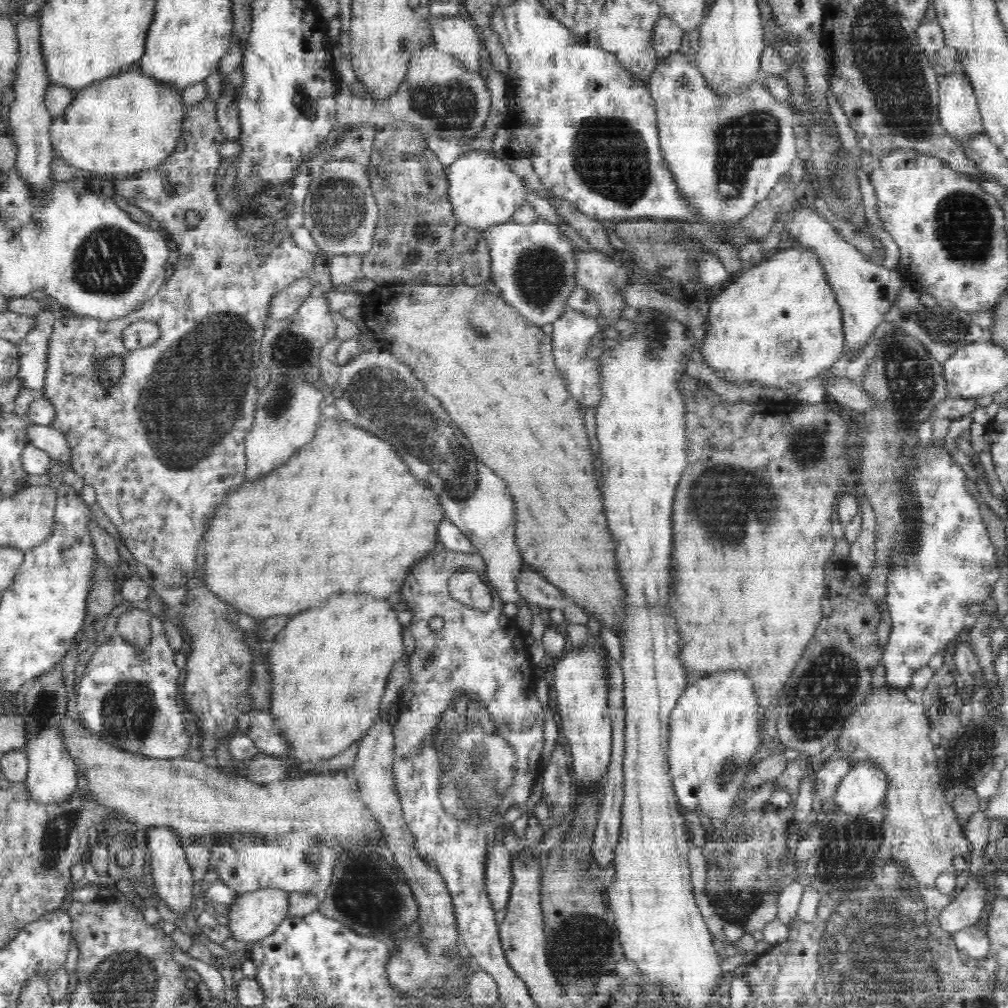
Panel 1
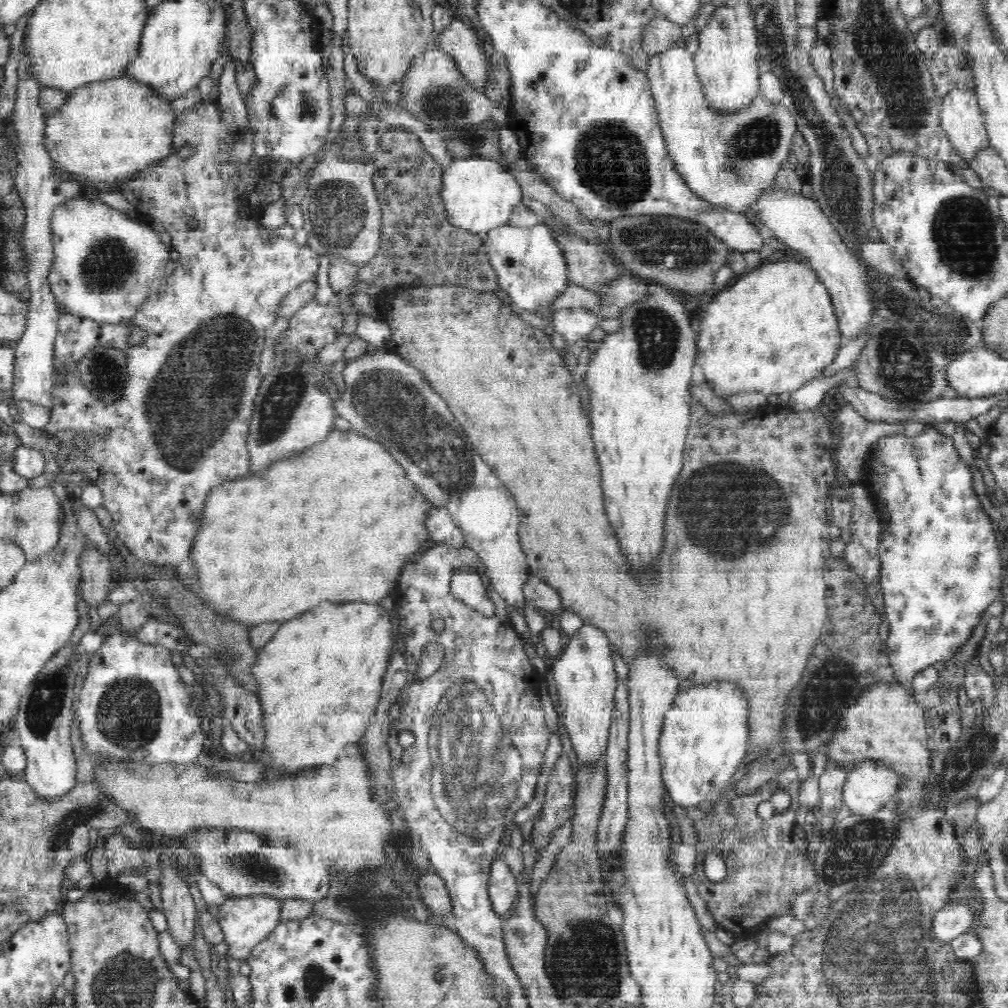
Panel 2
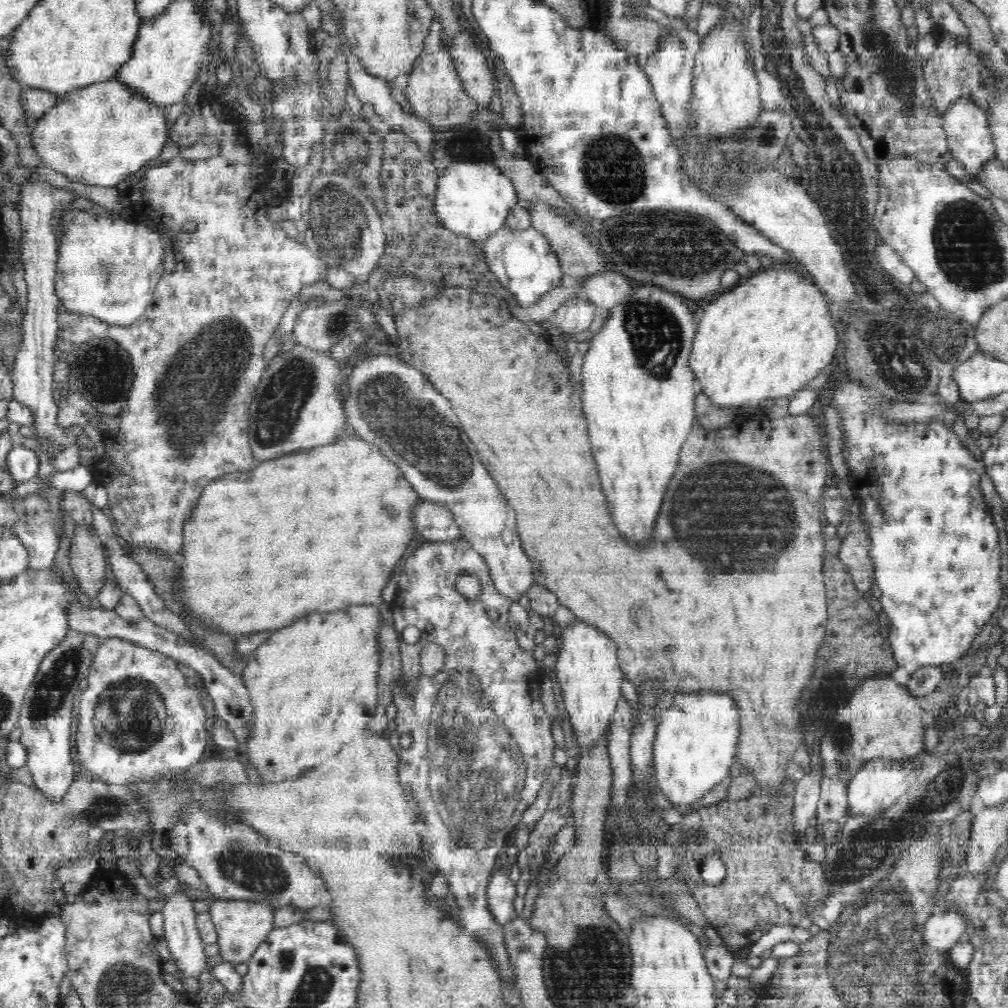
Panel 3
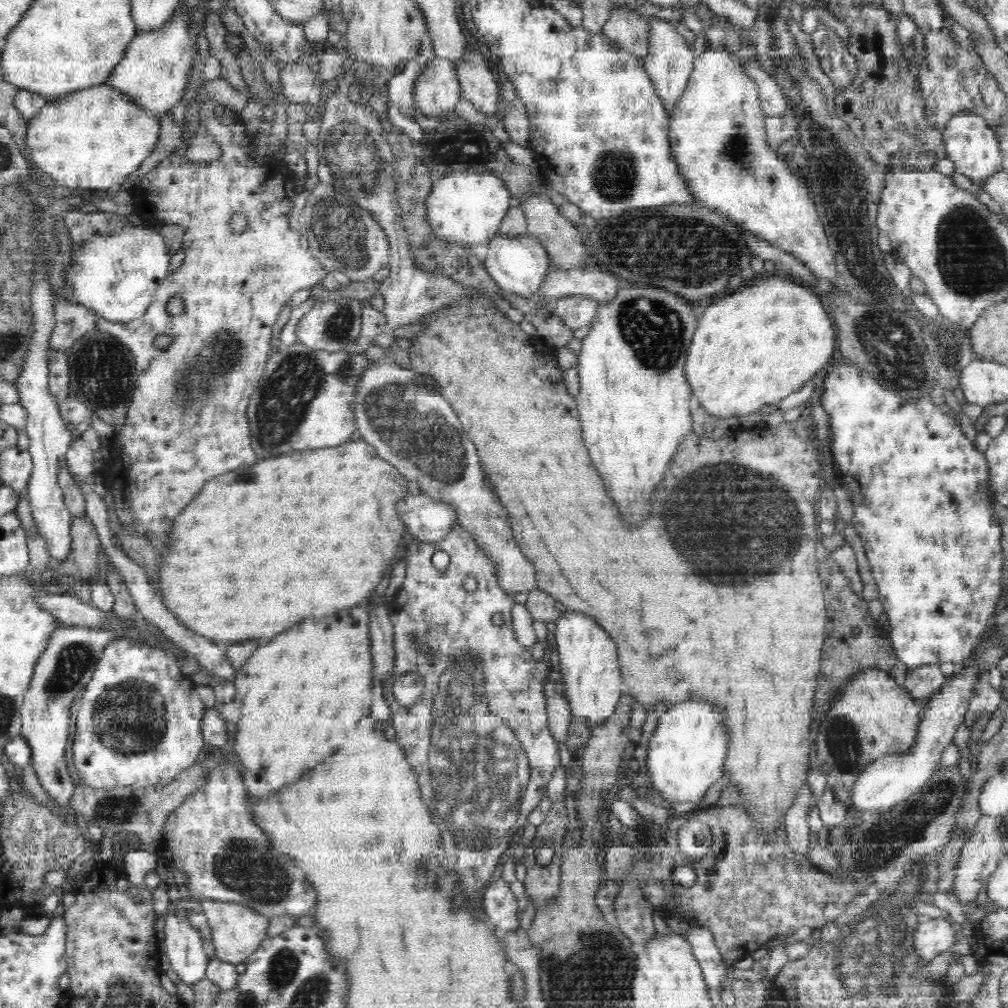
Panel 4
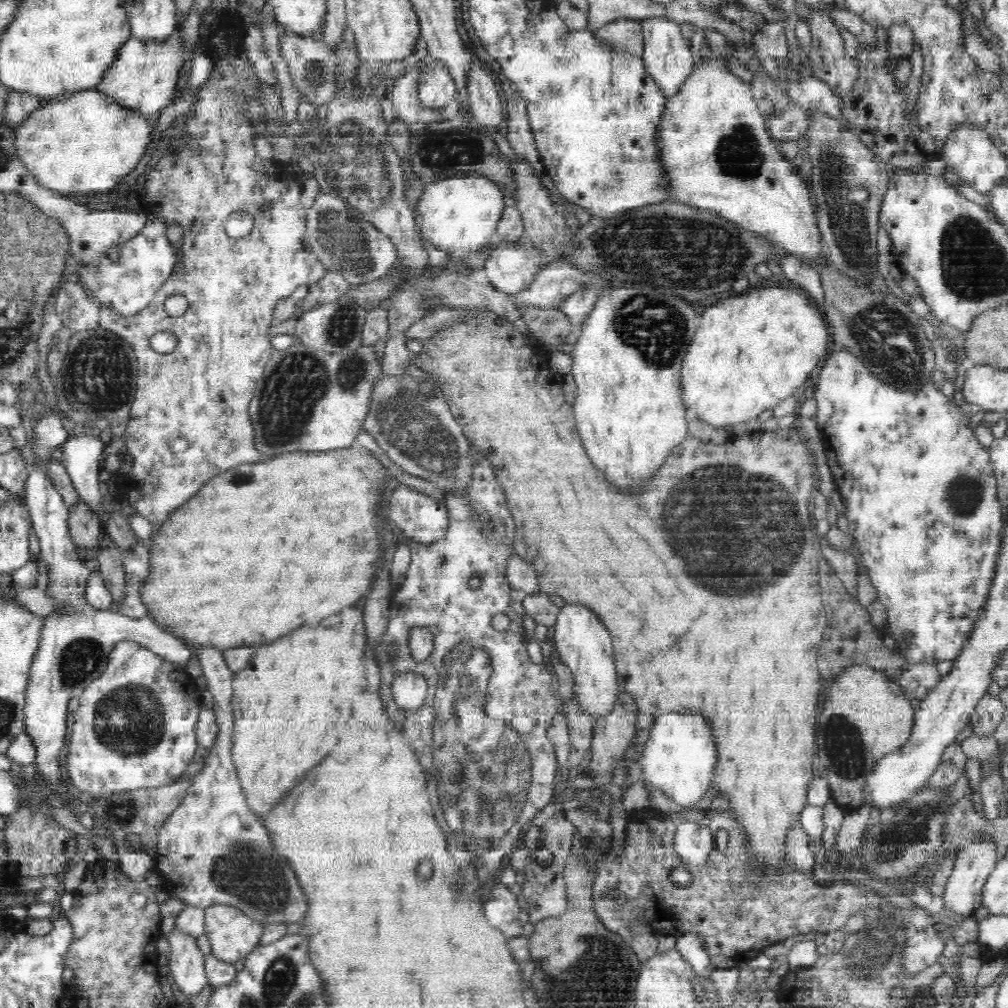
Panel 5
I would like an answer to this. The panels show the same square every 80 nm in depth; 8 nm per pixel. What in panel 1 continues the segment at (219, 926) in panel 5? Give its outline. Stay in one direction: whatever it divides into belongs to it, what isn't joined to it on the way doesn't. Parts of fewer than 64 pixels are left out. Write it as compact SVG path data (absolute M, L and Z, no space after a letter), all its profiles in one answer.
M260 888L236 897L236 900L230 905L230 912L225 920L234 940L255 943L266 936L270 936L288 916L289 895L285 889Z

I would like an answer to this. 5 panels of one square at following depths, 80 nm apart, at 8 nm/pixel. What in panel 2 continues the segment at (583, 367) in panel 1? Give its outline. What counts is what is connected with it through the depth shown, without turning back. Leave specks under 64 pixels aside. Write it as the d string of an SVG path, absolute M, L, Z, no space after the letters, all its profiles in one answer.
M563 308L553 314L554 330L566 338L570 346L584 338L586 334L590 334L596 328L597 316L590 309L578 308Z

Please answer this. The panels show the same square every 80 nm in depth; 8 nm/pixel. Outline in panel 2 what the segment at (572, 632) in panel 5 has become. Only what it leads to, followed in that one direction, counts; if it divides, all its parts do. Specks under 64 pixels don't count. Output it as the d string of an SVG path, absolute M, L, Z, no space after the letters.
M583 623L572 638L568 638L560 656L550 664L549 675L554 678L559 696L558 705L564 714L564 726L570 732L576 748L576 762L600 762L606 756L610 726L614 715L614 692L618 676L612 658L611 640L601 628Z

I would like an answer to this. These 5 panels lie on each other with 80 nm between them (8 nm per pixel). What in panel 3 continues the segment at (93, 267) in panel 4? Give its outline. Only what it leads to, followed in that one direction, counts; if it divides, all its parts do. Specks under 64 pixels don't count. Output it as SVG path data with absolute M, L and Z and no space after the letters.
M66 212L66 238L60 244L55 294L62 308L93 316L104 323L128 326L138 320L154 299L164 269L165 242L159 232L118 216Z

